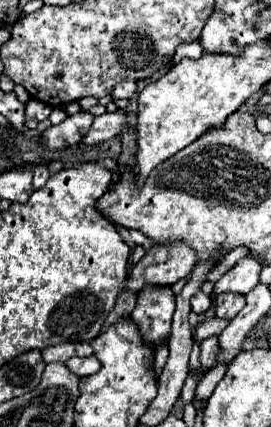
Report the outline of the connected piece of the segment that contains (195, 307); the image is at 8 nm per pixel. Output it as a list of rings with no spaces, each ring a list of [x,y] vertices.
[[[200,290],[198,294],[194,294],[194,296],[190,298],[190,304],[192,304],[192,312],[198,314],[198,316],[202,316],[202,314],[206,314],[206,312],[210,310],[210,306],[212,306],[212,296],[208,296],[208,294],[204,294],[204,292]]]

